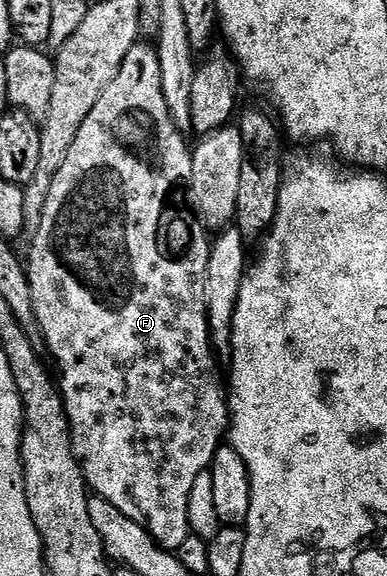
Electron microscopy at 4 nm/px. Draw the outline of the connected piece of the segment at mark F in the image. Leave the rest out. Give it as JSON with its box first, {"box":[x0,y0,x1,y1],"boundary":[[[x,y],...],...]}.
{"box":[24,42,228,550],"boundary":[[[139,42],[134,44],[132,50],[128,50],[128,58],[124,58],[124,62],[120,66],[120,74],[116,74],[112,86],[108,90],[104,90],[100,102],[96,102],[96,106],[92,106],[92,114],[88,114],[88,118],[84,118],[84,126],[80,126],[80,134],[76,134],[76,142],[72,142],[72,150],[68,150],[68,158],[64,158],[64,166],[60,166],[60,174],[56,174],[56,182],[52,182],[52,190],[48,190],[48,202],[44,202],[44,218],[40,218],[38,231],[33,233],[32,236],[34,245],[30,248],[30,261],[27,259],[24,264],[26,277],[32,286],[32,306],[38,319],[38,329],[42,332],[44,345],[46,344],[47,350],[50,351],[51,357],[49,356],[49,359],[52,364],[52,359],[54,359],[55,365],[53,364],[53,367],[55,369],[58,367],[62,371],[60,391],[62,400],[66,403],[66,416],[70,419],[70,437],[74,443],[74,457],[78,460],[78,465],[82,467],[82,473],[89,491],[95,496],[102,496],[108,502],[112,502],[112,506],[116,506],[116,510],[120,510],[120,514],[128,514],[128,518],[132,518],[132,522],[144,526],[144,530],[149,536],[161,548],[167,550],[176,550],[180,546],[184,546],[184,542],[192,535],[188,522],[188,494],[192,494],[192,486],[196,482],[196,478],[200,478],[200,474],[209,469],[216,450],[223,447],[224,437],[228,432],[228,396],[224,391],[223,377],[221,380],[218,377],[217,370],[214,369],[216,349],[210,342],[210,323],[206,317],[206,271],[210,261],[212,240],[194,211],[192,148],[190,144],[189,146],[186,145],[186,139],[187,137],[174,125],[168,114],[168,102],[164,102],[164,86],[160,84],[160,58],[158,57],[157,47],[153,43]]]}

